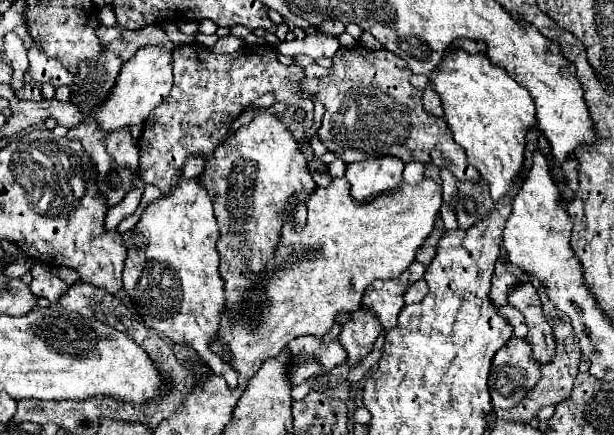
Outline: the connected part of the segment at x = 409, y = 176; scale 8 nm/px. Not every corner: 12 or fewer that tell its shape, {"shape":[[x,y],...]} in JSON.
{"shape":[[409,161],[403,171],[405,183],[419,183],[425,167]]}

